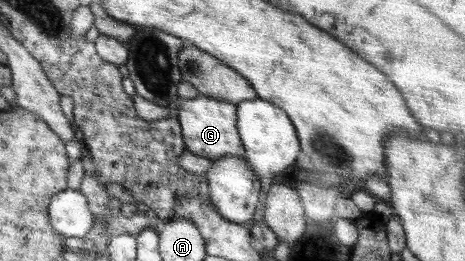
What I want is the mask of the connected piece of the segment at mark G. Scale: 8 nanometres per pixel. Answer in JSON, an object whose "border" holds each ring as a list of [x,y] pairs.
{"border":[[[198,95],[194,99],[182,100],[176,118],[180,122],[187,151],[212,161],[222,156],[238,156],[246,159],[246,150],[236,127],[237,105],[235,103]]]}

